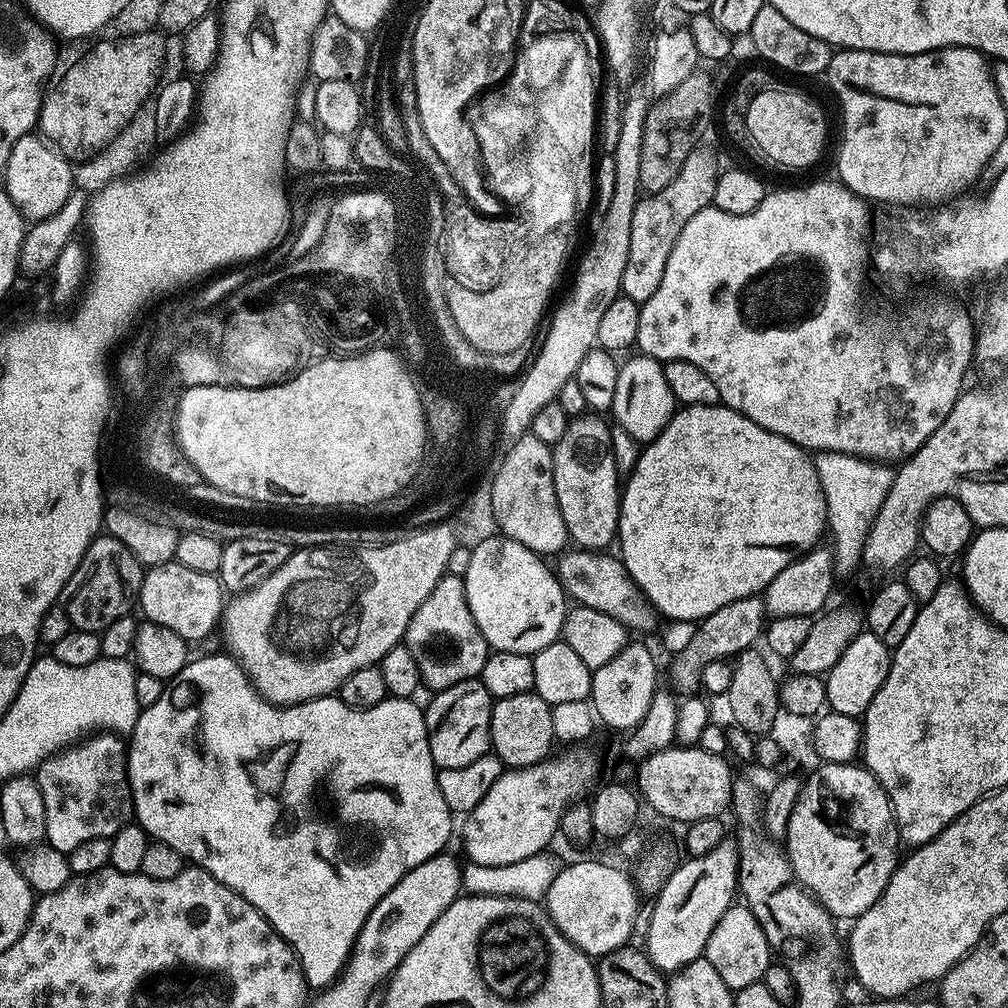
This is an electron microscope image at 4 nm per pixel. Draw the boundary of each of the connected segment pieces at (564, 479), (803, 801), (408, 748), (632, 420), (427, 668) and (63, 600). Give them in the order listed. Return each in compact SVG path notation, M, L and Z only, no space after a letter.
M587 415L578 420L569 419L566 434L562 434L560 441L552 448L554 490L558 498L558 510L562 510L562 518L566 522L569 541L580 550L604 550L607 549L607 544L611 540L613 543L618 536L622 480L612 453L612 428L604 425L599 415Z
M856 762L821 763L807 773L804 789L798 794L798 802L794 802L794 810L790 814L786 851L792 864L793 877L833 917L852 922L863 912L870 910L874 902L878 902L898 863L896 847L901 847L901 844L900 833L896 831L896 817L892 815L892 804L888 801L888 792L867 768Z
M223 654L224 656L200 656L189 659L188 665L184 667L177 676L173 676L167 681L162 690L162 698L158 698L158 702L154 702L154 706L143 709L138 718L138 722L134 726L134 730L130 734L130 739L126 744L126 755L128 757L128 785L132 791L132 811L134 813L135 823L139 824L149 837L157 844L165 844L166 846L174 846L174 850L178 850L178 854L184 856L185 861L189 865L197 868L205 868L210 875L218 878L218 882L222 882L230 890L234 890L242 898L246 898L246 902L250 902L250 906L257 908L268 925L285 940L292 951L296 954L296 959L300 961L300 970L304 973L304 982L309 989L316 988L320 990L325 987L324 968L328 968L332 964L332 960L336 960L340 956L340 952L347 953L350 946L356 942L356 935L362 930L362 926L366 922L366 918L370 918L370 910L374 910L374 906L378 906L378 902L382 902L382 898L386 898L386 894L390 894L390 890L394 886L398 886L398 882L410 870L414 870L414 866L422 866L422 862L426 862L430 858L441 855L445 851L444 848L448 844L448 839L452 836L452 820L454 814L446 806L446 798L442 798L442 790L438 790L437 766L434 758L430 754L430 742L428 741L427 722L425 720L425 709L416 705L417 702L412 698L389 698L378 702L378 706L370 706L369 708L351 708L349 704L345 704L343 700L335 695L317 696L311 700L303 700L301 704L289 704L287 706L277 706L271 704L269 700L264 699L260 692L251 682L244 665L231 654Z
M636 354L633 360L620 364L618 387L614 390L614 402L610 412L611 415L616 415L615 423L626 430L630 438L638 442L655 440L661 430L672 421L677 408L674 394L670 394L670 386L666 383L664 364L661 361L652 356Z
M449 574L440 579L434 590L430 590L430 598L426 598L426 602L414 610L414 618L410 618L410 626L402 643L410 650L410 654L414 654L421 681L425 685L429 684L432 690L448 688L463 680L477 679L490 655L486 638L482 638L482 630L478 630L470 614L463 579Z
M97 535L86 550L82 562L78 562L78 570L70 574L66 586L60 592L58 606L66 614L72 628L103 633L115 620L133 611L144 573L145 569L126 550L124 544L110 535Z

